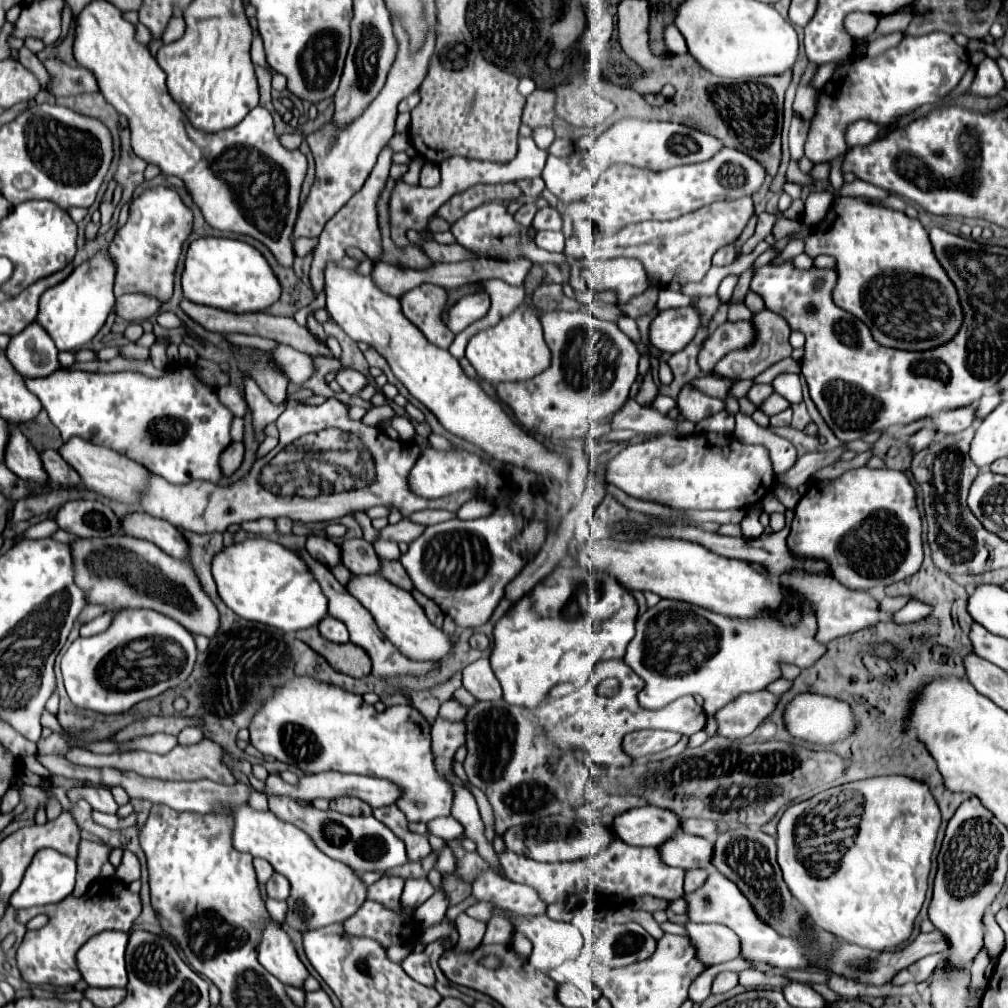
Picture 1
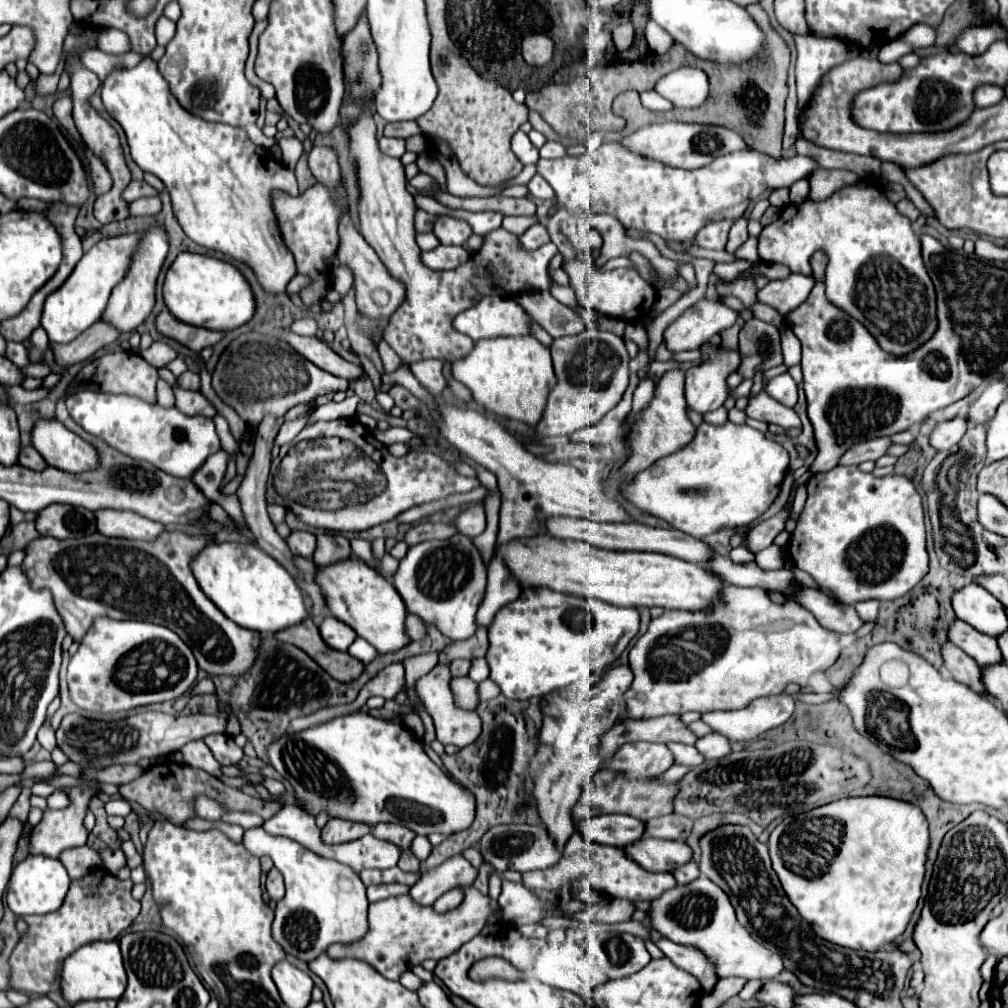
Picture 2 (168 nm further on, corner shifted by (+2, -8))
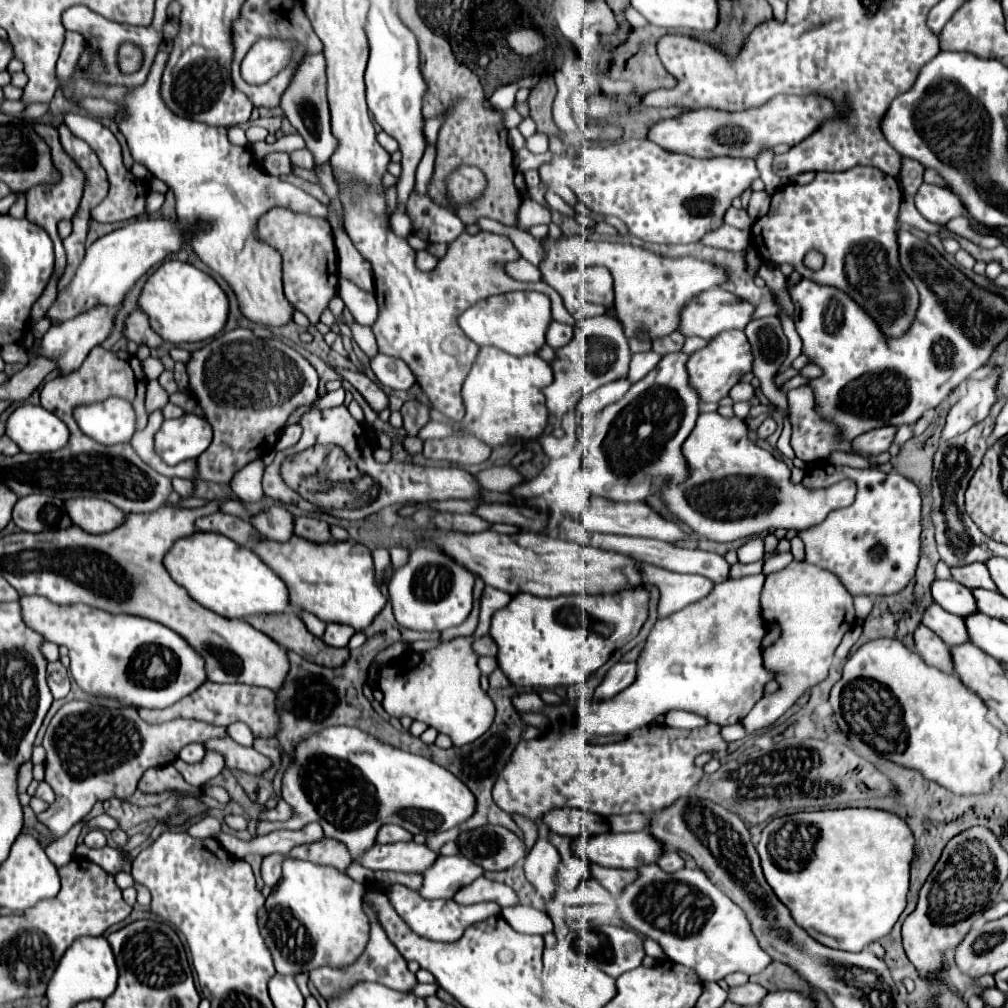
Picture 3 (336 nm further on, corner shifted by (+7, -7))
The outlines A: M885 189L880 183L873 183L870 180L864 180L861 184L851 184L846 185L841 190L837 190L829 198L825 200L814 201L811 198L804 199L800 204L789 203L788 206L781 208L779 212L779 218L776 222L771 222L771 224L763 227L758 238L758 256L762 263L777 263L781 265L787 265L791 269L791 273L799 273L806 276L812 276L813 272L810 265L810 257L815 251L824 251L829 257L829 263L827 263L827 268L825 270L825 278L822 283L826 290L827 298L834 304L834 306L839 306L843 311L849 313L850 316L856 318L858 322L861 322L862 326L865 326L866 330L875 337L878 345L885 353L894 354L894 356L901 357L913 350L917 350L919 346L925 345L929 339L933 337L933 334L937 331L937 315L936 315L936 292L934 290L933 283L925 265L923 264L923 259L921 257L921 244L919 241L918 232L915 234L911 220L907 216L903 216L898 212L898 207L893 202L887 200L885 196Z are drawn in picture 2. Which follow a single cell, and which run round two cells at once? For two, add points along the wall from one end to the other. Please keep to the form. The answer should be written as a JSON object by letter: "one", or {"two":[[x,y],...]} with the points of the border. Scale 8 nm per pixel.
{"A":"one"}

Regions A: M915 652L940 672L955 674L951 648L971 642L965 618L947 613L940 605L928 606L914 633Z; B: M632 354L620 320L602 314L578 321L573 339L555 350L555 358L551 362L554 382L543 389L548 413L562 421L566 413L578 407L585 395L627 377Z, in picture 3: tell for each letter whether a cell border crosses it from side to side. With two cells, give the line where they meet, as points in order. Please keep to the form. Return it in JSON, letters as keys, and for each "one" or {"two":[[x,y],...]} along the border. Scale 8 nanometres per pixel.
{"A":{"two":[[921,624],[935,632],[950,648]]},"B":"one"}

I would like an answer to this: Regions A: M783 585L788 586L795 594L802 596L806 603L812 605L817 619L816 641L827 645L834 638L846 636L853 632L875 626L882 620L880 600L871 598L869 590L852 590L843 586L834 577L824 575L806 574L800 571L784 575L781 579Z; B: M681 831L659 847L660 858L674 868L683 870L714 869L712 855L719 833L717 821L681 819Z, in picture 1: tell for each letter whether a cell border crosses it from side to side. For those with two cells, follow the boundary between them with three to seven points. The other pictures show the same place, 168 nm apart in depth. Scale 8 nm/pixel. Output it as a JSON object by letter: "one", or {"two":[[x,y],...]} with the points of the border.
{"A":"one","B":{"two":[[681,831],[700,835],[714,842]]}}

